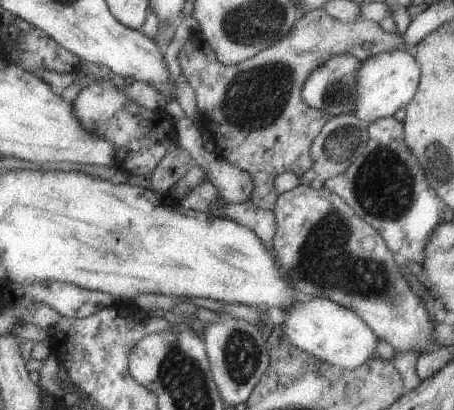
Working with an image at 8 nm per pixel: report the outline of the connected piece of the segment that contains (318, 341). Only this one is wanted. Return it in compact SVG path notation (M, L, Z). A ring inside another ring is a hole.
M325 297L295 301L285 311L283 328L293 346L344 369L357 368L376 355L379 338L373 329L354 310Z

